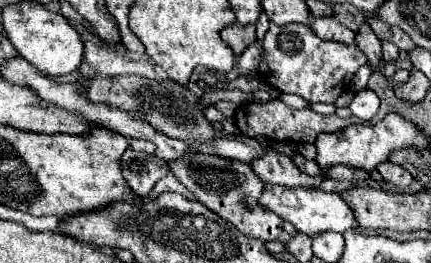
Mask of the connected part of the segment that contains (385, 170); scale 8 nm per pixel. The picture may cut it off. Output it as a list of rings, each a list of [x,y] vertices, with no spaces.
[[[382,162],[382,164],[378,164],[376,170],[384,178],[384,182],[388,182],[390,186],[396,186],[396,188],[408,188],[414,182],[414,178],[410,176],[410,172],[406,168],[392,164],[392,162]]]

